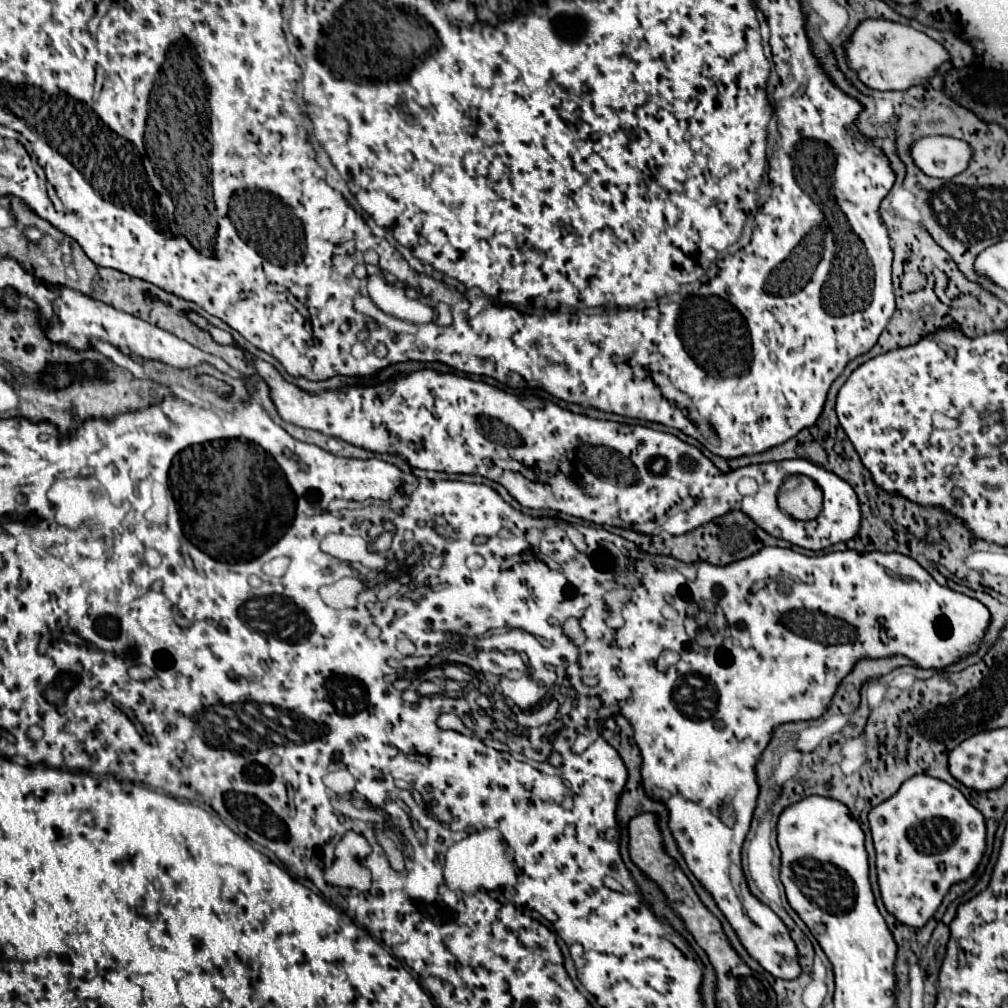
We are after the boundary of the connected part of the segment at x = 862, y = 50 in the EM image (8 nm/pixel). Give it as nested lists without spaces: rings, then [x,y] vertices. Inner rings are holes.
[[[887,20],[861,22],[845,42],[845,56],[847,66],[855,70],[857,78],[871,90],[907,90],[913,84],[925,82],[945,60],[949,60],[949,54],[945,54],[945,48],[939,42],[933,42],[911,26]]]

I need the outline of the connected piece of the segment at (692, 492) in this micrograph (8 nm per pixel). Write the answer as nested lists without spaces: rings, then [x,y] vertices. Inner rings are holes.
[[[245,352],[245,358],[259,372],[261,380],[269,386],[269,396],[285,422],[317,430],[327,436],[341,438],[353,446],[361,446],[371,452],[389,452],[403,456],[409,466],[421,470],[437,470],[447,474],[479,474],[483,478],[503,484],[509,494],[521,502],[525,508],[549,508],[569,516],[577,516],[595,524],[611,524],[631,528],[635,532],[659,534],[661,530],[669,534],[685,534],[713,518],[727,514],[729,510],[741,510],[749,514],[765,532],[775,538],[787,540],[801,548],[823,550],[837,542],[853,538],[859,530],[861,510],[855,496],[855,490],[835,476],[833,472],[809,462],[809,460],[781,460],[751,464],[731,472],[721,472],[697,446],[691,446],[669,432],[659,432],[647,426],[627,426],[611,420],[597,420],[585,414],[569,412],[555,402],[547,400],[543,408],[527,408],[523,400],[515,394],[499,390],[497,386],[477,382],[457,374],[439,374],[435,370],[417,370],[409,374],[399,374],[391,386],[389,396],[383,396],[379,388],[359,388],[343,386],[339,390],[323,390],[317,394],[305,392],[299,386],[287,382],[269,362],[255,358]],[[497,460],[521,462],[531,472],[545,472],[545,480],[533,482],[527,480],[521,472],[505,470],[497,466]],[[805,474],[809,476],[823,492],[823,508],[813,520],[795,520],[789,514],[781,512],[777,506],[777,490],[787,476]],[[749,476],[757,482],[757,492],[753,496],[741,496],[737,482]]]

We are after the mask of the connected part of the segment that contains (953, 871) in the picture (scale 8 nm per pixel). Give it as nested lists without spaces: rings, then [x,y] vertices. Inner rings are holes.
[[[913,776],[897,794],[869,812],[869,826],[877,852],[877,882],[883,904],[897,922],[925,926],[937,912],[949,888],[967,880],[985,852],[985,820],[967,798],[947,782]]]

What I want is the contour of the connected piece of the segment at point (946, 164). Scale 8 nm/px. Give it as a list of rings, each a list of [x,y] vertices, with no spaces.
[[[923,136],[911,144],[915,166],[933,178],[953,178],[969,164],[969,146],[951,136]]]

